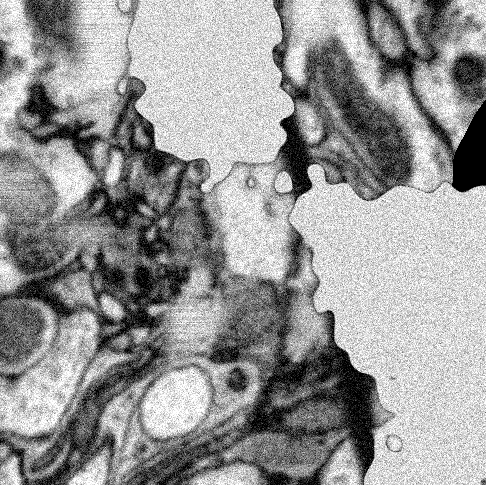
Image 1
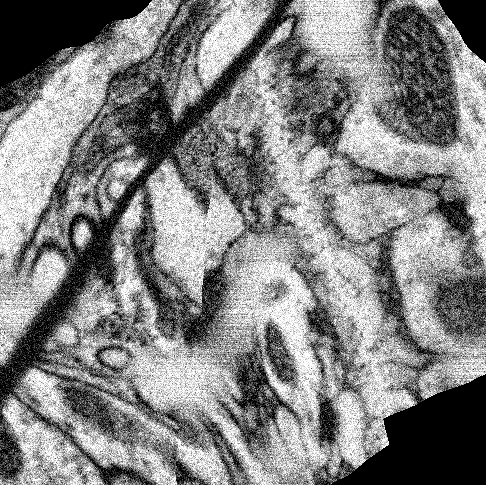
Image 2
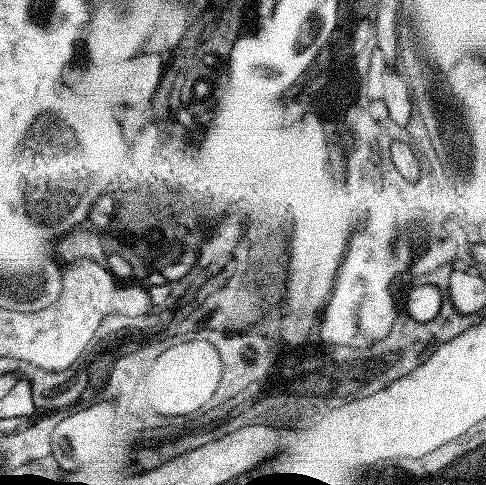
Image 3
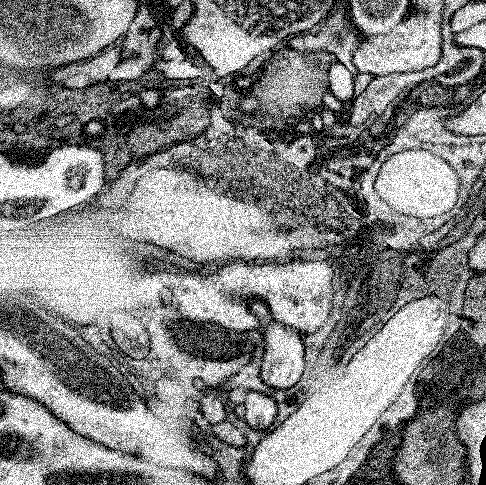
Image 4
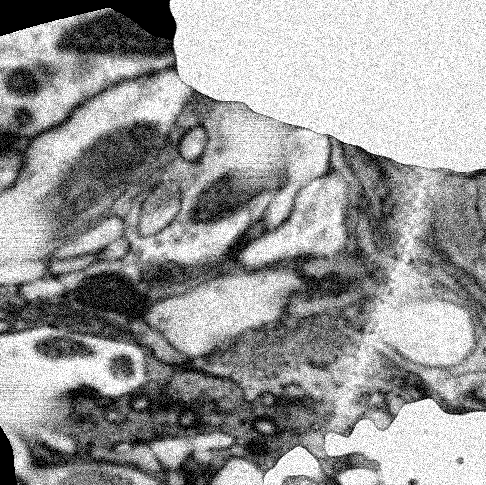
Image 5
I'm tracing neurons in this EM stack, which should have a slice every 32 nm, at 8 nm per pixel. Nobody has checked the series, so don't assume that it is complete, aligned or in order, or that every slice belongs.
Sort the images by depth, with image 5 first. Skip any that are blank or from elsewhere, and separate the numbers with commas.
5, 4, 1, 3, 2

